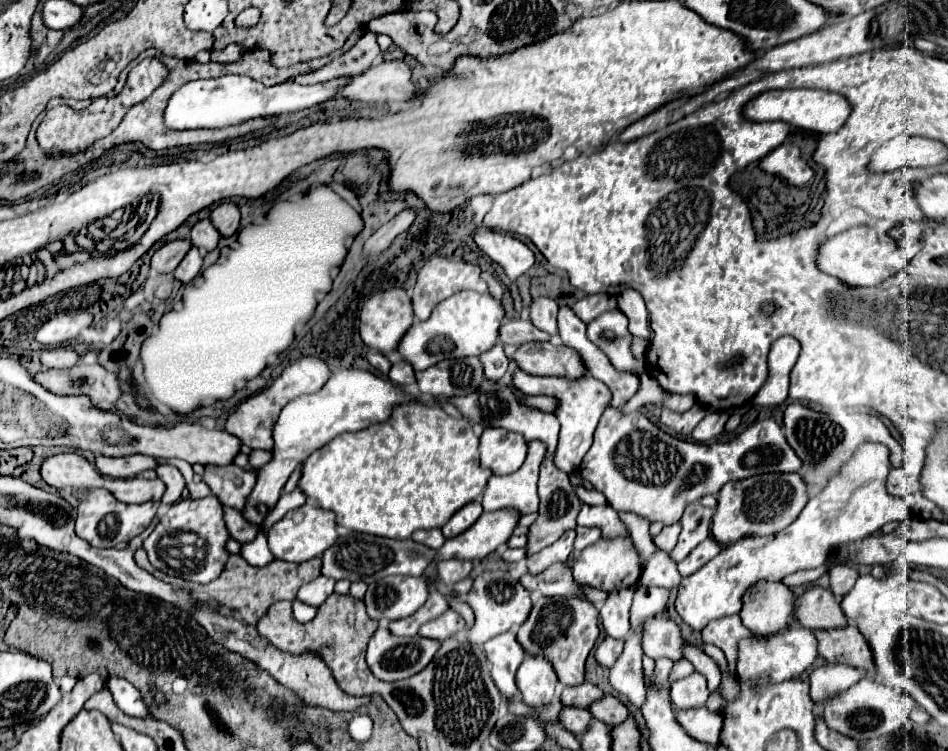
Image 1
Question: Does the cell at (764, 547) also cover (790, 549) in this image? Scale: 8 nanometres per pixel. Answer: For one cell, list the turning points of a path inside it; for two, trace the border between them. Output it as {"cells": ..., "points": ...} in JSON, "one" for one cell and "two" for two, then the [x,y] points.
{"cells":"one","points":[[777,550]]}

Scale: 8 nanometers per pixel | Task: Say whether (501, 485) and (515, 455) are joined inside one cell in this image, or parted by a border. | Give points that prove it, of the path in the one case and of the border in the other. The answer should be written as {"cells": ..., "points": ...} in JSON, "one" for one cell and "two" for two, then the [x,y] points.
{"cells":"two","points":[[492,475],[506,476],[517,472],[517,470],[521,468],[521,466],[523,465],[523,462],[525,462],[526,460],[528,452],[528,441]]}

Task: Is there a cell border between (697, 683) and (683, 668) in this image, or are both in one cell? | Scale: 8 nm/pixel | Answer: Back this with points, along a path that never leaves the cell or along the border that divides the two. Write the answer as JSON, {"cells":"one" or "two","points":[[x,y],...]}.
{"cells":"two","points":[[670,683],[675,682],[675,680],[680,680],[681,678],[686,678],[687,676],[689,676],[689,674],[692,674],[695,671]]}

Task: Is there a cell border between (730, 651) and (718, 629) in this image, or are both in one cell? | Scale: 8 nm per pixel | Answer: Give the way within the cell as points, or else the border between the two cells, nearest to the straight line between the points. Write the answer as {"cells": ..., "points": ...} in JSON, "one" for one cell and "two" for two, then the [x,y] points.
{"cells":"one","points":[[722,640]]}

